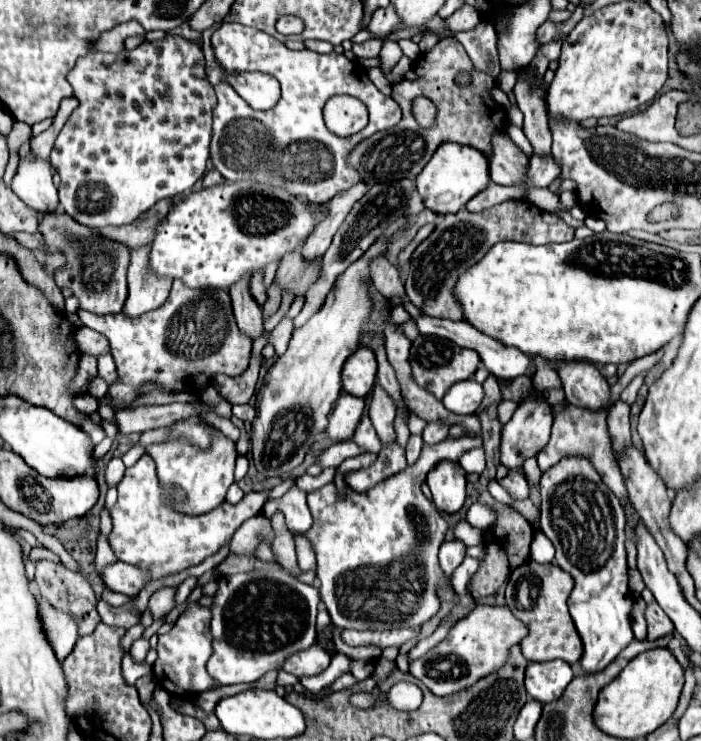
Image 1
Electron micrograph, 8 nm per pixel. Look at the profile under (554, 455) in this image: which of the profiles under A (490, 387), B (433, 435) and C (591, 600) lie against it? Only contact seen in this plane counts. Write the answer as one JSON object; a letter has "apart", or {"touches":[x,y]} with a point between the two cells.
{"A":"apart","B":"apart","C":{"touches":[595,469]}}

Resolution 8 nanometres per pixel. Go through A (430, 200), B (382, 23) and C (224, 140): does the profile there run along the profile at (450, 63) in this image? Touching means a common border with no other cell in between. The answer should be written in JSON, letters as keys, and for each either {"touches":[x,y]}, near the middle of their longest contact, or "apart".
{"A":{"touches":[457,143]},"B":"apart","C":{"touches":[372,135]}}

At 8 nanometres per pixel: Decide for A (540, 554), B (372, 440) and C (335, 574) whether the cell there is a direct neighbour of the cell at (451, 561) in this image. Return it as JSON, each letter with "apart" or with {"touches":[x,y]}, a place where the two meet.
{"A":"apart","B":"apart","C":{"touches":[438,561]}}

